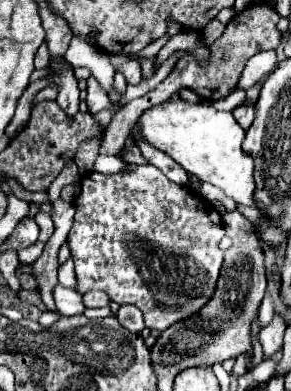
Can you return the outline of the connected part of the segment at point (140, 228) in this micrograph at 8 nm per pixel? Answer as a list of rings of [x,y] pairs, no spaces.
[[[127,165],[123,171],[113,173],[113,175],[101,175],[101,173],[87,173],[81,179],[81,193],[75,199],[75,221],[73,227],[67,235],[67,247],[71,251],[73,263],[75,263],[75,273],[77,273],[77,289],[79,293],[87,293],[89,289],[101,289],[105,291],[111,301],[115,301],[117,305],[135,305],[141,309],[145,323],[149,329],[159,329],[165,331],[169,325],[173,325],[175,321],[181,321],[193,313],[197,313],[211,297],[215,283],[217,283],[217,275],[221,271],[221,263],[223,263],[223,251],[217,247],[217,243],[221,241],[221,237],[225,235],[225,229],[221,227],[221,215],[215,211],[215,207],[211,203],[207,203],[203,197],[193,195],[191,189],[187,185],[177,185],[173,181],[169,181],[157,167],[151,165]]]

